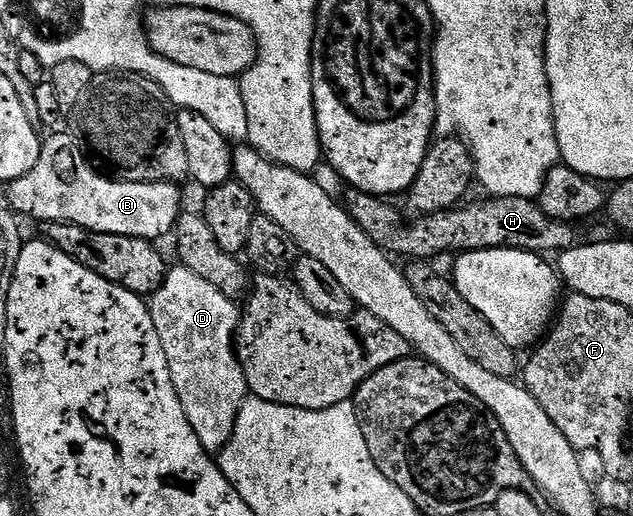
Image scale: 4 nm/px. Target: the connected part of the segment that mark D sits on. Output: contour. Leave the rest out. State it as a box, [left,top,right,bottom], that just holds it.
[147,266,249,453]

